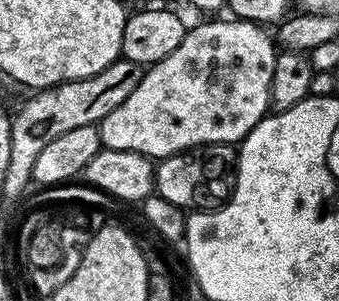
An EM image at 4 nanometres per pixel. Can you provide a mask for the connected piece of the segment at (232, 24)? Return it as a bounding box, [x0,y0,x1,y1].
[97,18,276,161]

